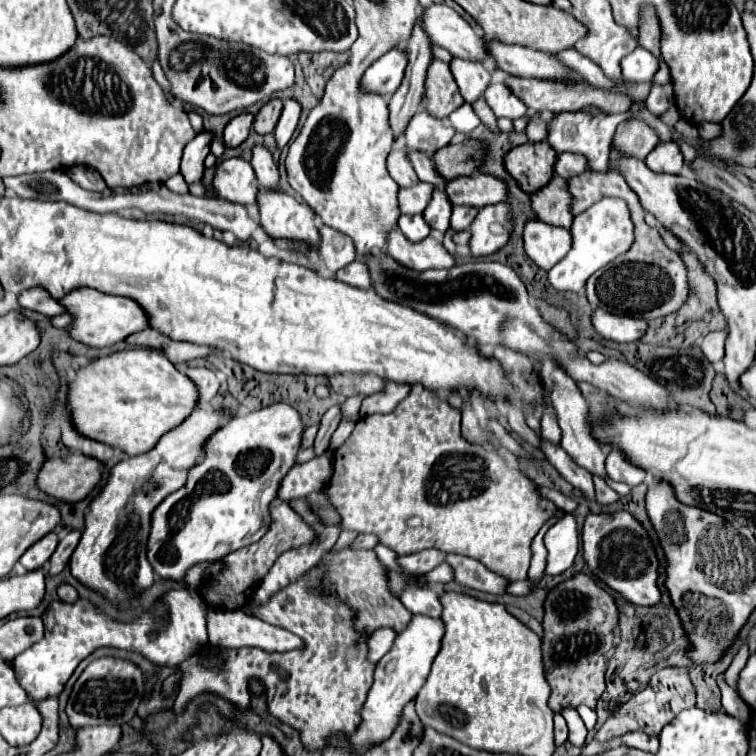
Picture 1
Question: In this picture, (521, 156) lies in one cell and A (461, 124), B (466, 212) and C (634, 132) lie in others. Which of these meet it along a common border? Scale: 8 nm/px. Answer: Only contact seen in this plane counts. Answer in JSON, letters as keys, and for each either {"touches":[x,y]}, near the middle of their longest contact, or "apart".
{"A":"apart","B":"apart","C":"apart"}

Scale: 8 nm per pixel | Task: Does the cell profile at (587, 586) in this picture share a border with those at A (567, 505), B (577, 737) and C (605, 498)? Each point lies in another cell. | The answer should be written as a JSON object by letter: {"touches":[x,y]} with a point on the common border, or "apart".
{"A":"apart","B":{"touches":[567,707]},"C":"apart"}

